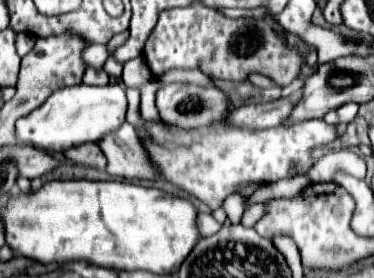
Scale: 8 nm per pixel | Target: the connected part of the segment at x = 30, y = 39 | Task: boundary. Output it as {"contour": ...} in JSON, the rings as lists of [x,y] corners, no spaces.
{"contour":[[[19,33],[19,35],[16,37],[16,49],[18,55],[25,57],[25,55],[27,55],[27,53],[33,49],[35,39],[37,39],[37,37],[33,35],[25,35],[25,33]]]}

